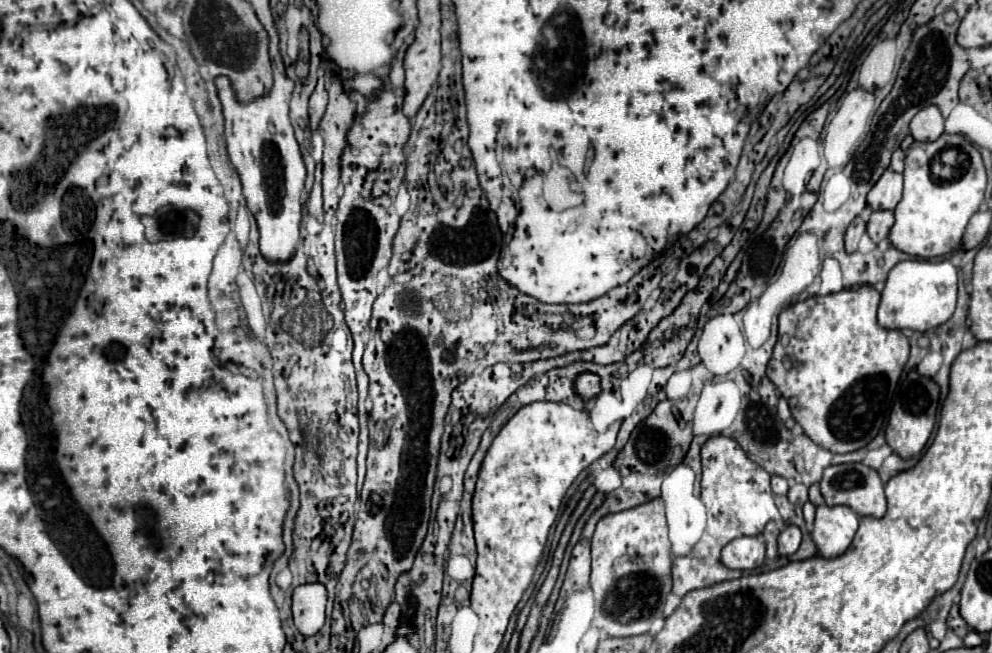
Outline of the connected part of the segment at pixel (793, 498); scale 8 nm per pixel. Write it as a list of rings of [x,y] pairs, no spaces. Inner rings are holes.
[[[793,482],[791,488],[789,488],[789,492],[787,492],[787,498],[789,498],[791,504],[799,504],[799,506],[803,506],[803,504],[809,500],[809,496],[807,496],[807,486],[805,486],[805,484],[797,484],[797,482]]]

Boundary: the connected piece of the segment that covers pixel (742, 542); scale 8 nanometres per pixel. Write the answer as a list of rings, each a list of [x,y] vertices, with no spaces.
[[[741,536],[731,540],[723,552],[721,562],[735,570],[755,570],[765,560],[765,542],[761,536]]]

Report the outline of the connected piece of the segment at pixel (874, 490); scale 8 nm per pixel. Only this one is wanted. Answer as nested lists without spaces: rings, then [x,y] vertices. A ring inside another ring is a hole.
[[[855,462],[855,464],[839,464],[839,466],[829,466],[825,472],[823,472],[823,478],[821,478],[821,494],[827,502],[827,506],[837,506],[837,504],[843,504],[843,506],[849,506],[853,508],[859,516],[875,516],[875,518],[881,518],[887,510],[887,502],[885,502],[885,492],[883,492],[883,482],[877,474],[877,470],[861,464],[861,462]]]

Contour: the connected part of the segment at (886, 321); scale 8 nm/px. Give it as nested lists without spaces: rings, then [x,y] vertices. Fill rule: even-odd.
[[[905,260],[893,266],[889,278],[885,280],[885,288],[881,292],[879,304],[879,324],[887,330],[915,330],[927,332],[945,324],[953,312],[957,302],[957,268],[951,260],[929,262],[929,260]]]

